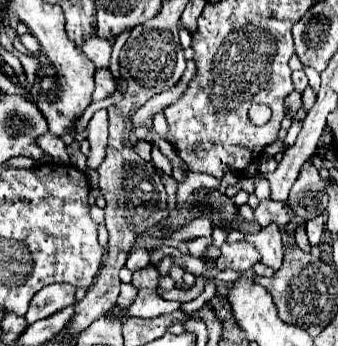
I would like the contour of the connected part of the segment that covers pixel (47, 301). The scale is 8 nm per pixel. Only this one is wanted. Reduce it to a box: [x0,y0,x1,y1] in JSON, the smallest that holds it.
[24,283,76,325]

